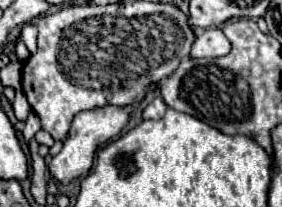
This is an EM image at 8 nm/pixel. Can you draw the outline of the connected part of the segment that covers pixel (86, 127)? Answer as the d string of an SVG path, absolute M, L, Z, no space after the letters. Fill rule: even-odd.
M138 102L136 104L128 104L128 106L112 106L112 104L106 104L102 108L94 108L94 110L76 114L74 120L72 120L72 128L68 132L68 138L64 140L62 152L56 154L52 158L52 162L50 162L52 176L56 180L60 180L62 184L68 184L68 182L72 182L78 176L86 176L90 172L90 168L92 168L96 148L100 144L104 144L106 140L110 140L112 136L120 134L120 130L128 124L128 118L136 110L136 106L138 106Z

